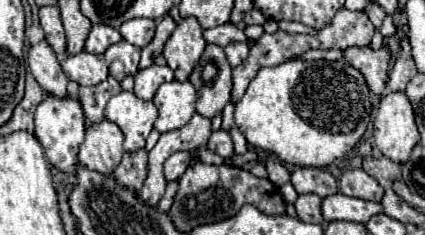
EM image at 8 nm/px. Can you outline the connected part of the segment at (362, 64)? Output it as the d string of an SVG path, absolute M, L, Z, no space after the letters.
M371 45L347 47L343 51L343 59L351 67L355 67L363 73L373 95L381 95L385 91L389 59L391 59L391 51L387 45L381 45L379 49L371 49Z

